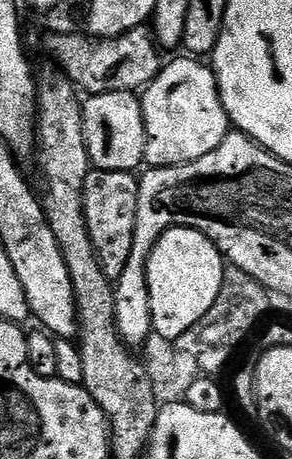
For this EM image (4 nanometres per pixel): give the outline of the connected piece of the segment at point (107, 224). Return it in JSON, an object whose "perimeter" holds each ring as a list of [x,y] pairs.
{"perimeter":[[[90,170],[83,189],[83,209],[95,253],[103,273],[116,281],[127,269],[127,257],[131,257],[131,241],[135,237],[137,216],[137,185],[139,179],[132,171]]]}

